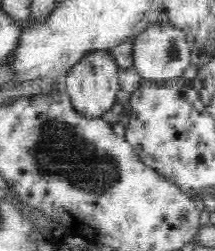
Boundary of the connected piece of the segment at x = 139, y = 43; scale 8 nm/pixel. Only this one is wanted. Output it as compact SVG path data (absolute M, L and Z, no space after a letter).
M150 25L141 36L133 39L133 66L145 80L164 80L180 78L181 74L192 64L191 48L186 35L174 25Z

